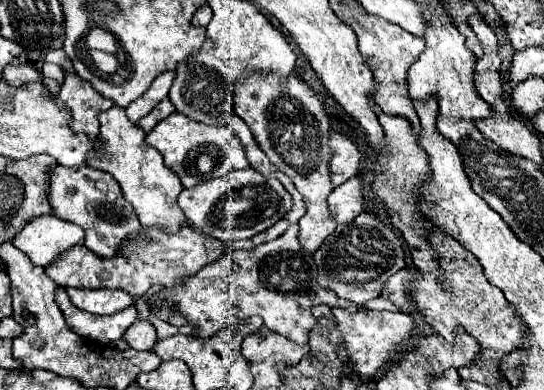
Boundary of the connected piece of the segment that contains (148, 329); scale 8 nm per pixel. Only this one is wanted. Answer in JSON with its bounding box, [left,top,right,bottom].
[123,320,157,352]

